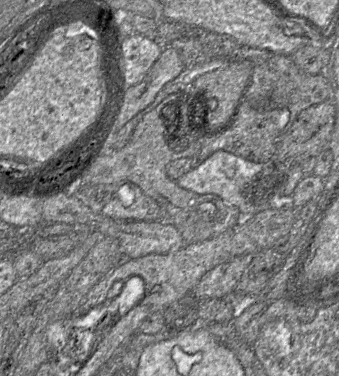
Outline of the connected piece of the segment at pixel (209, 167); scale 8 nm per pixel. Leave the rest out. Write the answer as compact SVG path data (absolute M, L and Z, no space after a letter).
M219 150L210 155L199 166L181 176L176 183L183 189L196 194L212 194L220 197L225 203L236 207L243 217L252 217L259 213L245 196L245 187L263 169L263 163L254 162L227 151Z

